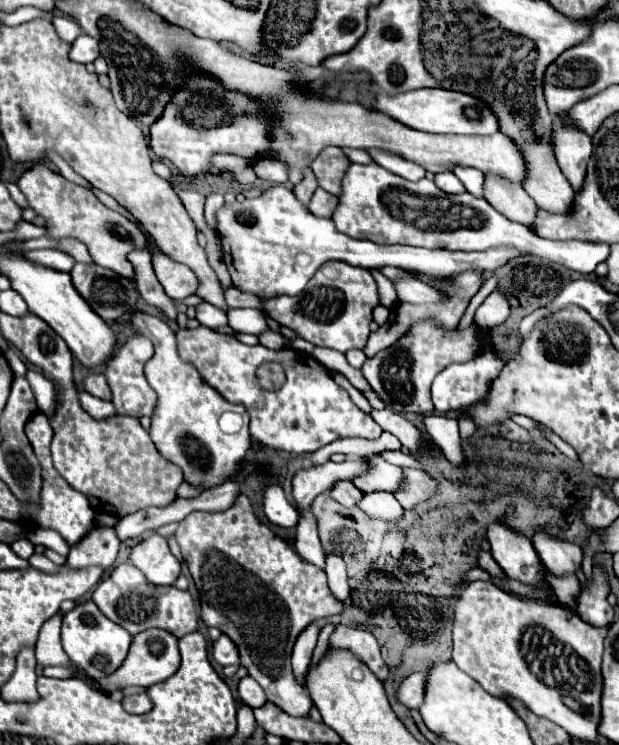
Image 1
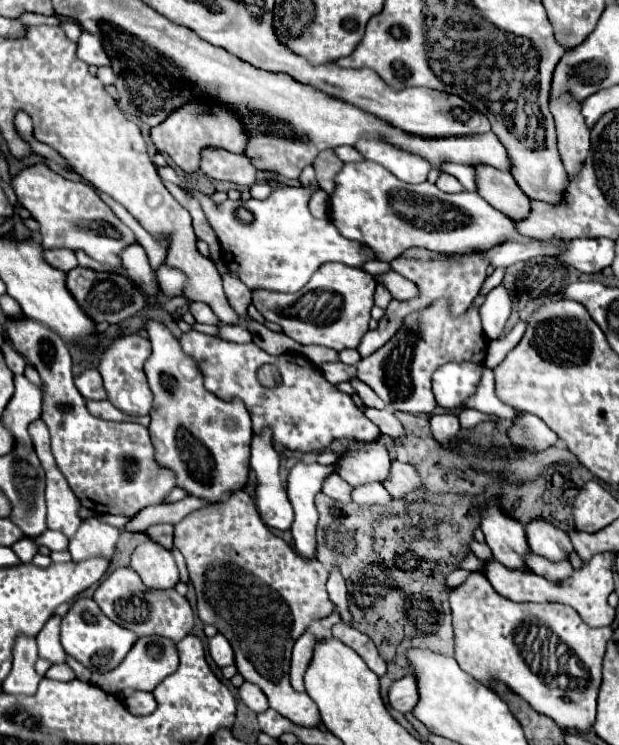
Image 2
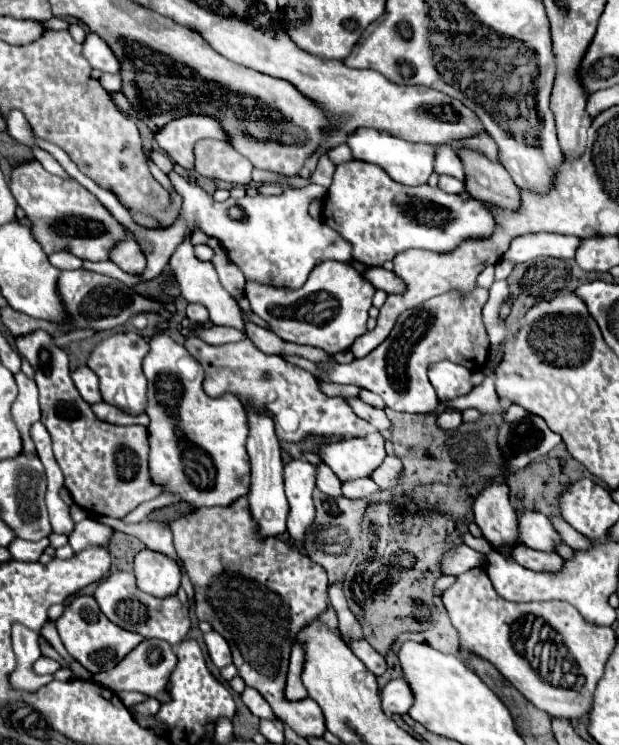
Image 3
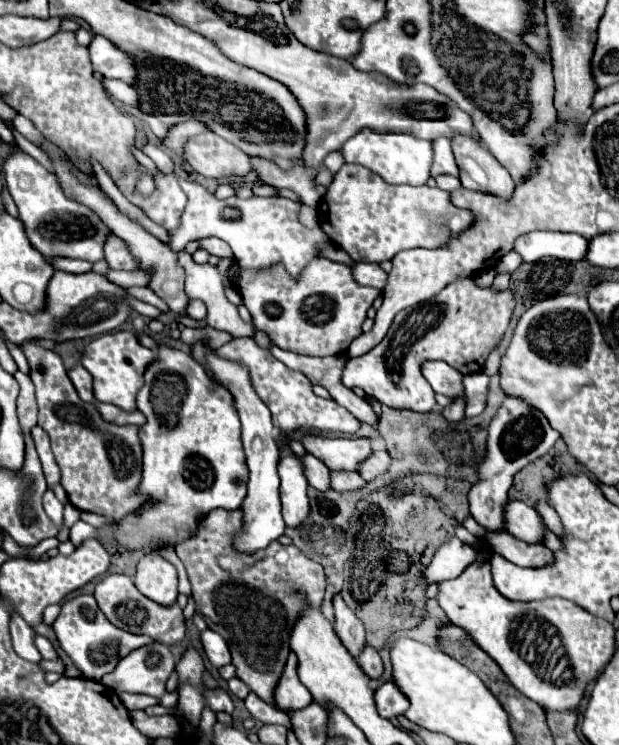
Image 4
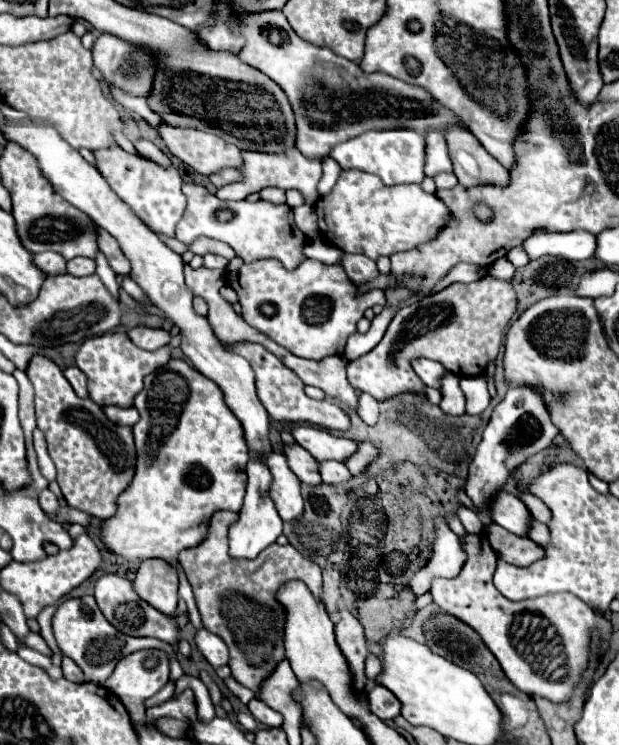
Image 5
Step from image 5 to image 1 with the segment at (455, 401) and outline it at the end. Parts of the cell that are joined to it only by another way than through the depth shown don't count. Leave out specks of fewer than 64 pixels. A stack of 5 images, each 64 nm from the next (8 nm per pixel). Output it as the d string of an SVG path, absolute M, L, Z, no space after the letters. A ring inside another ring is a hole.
M430 414L424 418L424 424L426 424L432 440L444 452L444 456L448 460L452 460L452 464L456 464L456 466L464 464L464 456L460 450L460 436L458 436L458 420L448 418L448 416Z

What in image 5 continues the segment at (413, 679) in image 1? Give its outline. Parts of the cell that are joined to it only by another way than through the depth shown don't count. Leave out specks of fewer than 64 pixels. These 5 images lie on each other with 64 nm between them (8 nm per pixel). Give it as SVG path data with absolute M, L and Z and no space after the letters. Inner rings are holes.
M374 686L368 690L368 706L380 720L392 720L400 714L400 702L392 696L392 692L388 692L388 688Z

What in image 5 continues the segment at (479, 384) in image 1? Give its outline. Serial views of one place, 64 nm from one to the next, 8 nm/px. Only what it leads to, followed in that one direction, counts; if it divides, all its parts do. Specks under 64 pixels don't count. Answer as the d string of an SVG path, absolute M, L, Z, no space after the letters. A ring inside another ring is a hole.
M418 358L418 360L412 360L412 368L414 368L416 376L418 376L426 386L440 388L440 376L442 376L444 370L446 370L442 364L436 364L434 360Z

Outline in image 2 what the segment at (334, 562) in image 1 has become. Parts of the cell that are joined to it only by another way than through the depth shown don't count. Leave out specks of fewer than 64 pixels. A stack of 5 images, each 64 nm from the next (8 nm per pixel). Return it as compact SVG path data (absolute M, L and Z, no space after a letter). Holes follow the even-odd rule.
M338 568L330 570L330 578L328 578L328 594L330 600L338 606L340 610L340 618L344 624L352 624L352 614L348 612L348 592L346 592L346 582L340 574Z

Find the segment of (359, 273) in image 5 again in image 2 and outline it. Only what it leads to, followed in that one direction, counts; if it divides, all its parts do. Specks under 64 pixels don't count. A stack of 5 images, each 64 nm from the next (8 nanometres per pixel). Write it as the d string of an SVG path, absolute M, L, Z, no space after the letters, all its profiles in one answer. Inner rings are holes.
M388 270L388 272L378 274L378 276L374 276L374 278L376 278L378 284L386 286L388 292L392 294L392 298L396 298L396 300L408 300L408 298L416 296L416 284L412 284L412 282L406 280L404 276L396 274L394 270Z

